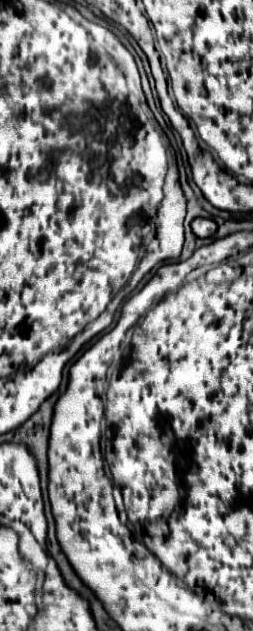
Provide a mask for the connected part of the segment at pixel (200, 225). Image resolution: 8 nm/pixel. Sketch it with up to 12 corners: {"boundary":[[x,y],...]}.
{"boundary":[[195,218],[191,222],[195,236],[211,238],[217,224],[211,218]]}

